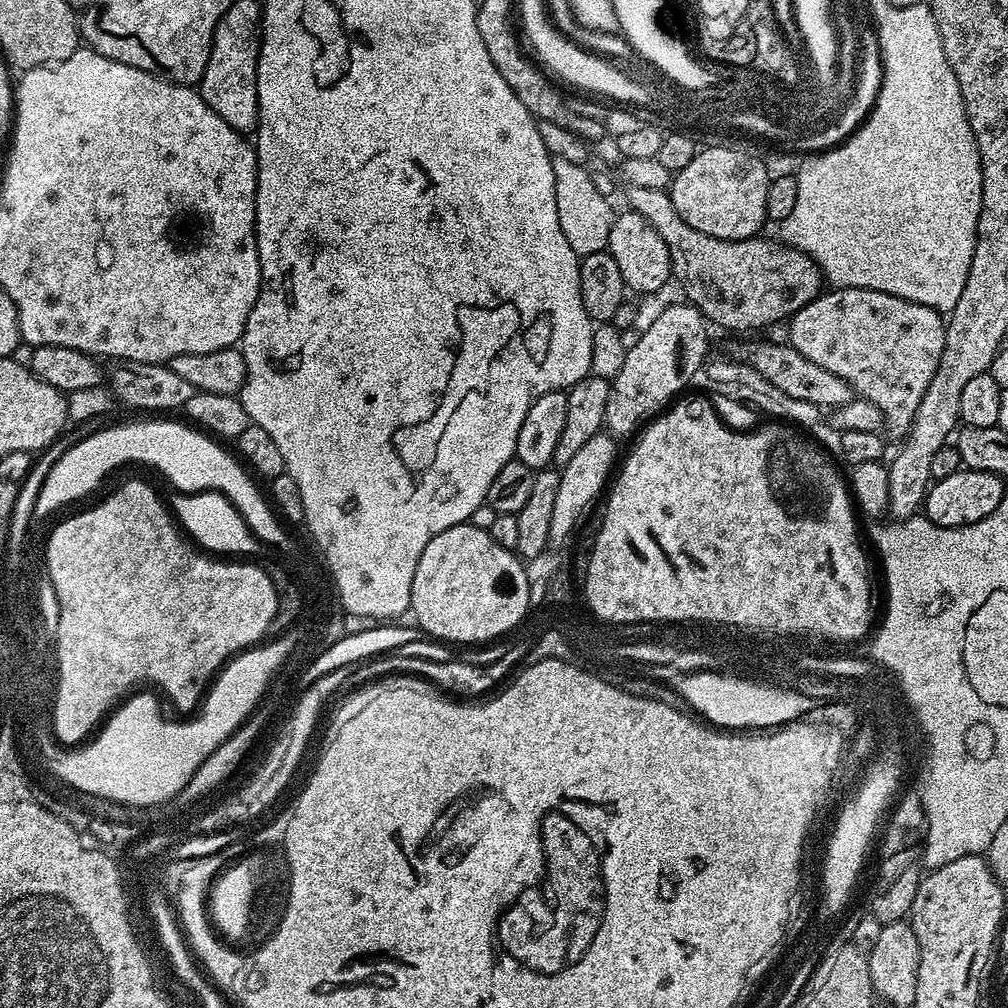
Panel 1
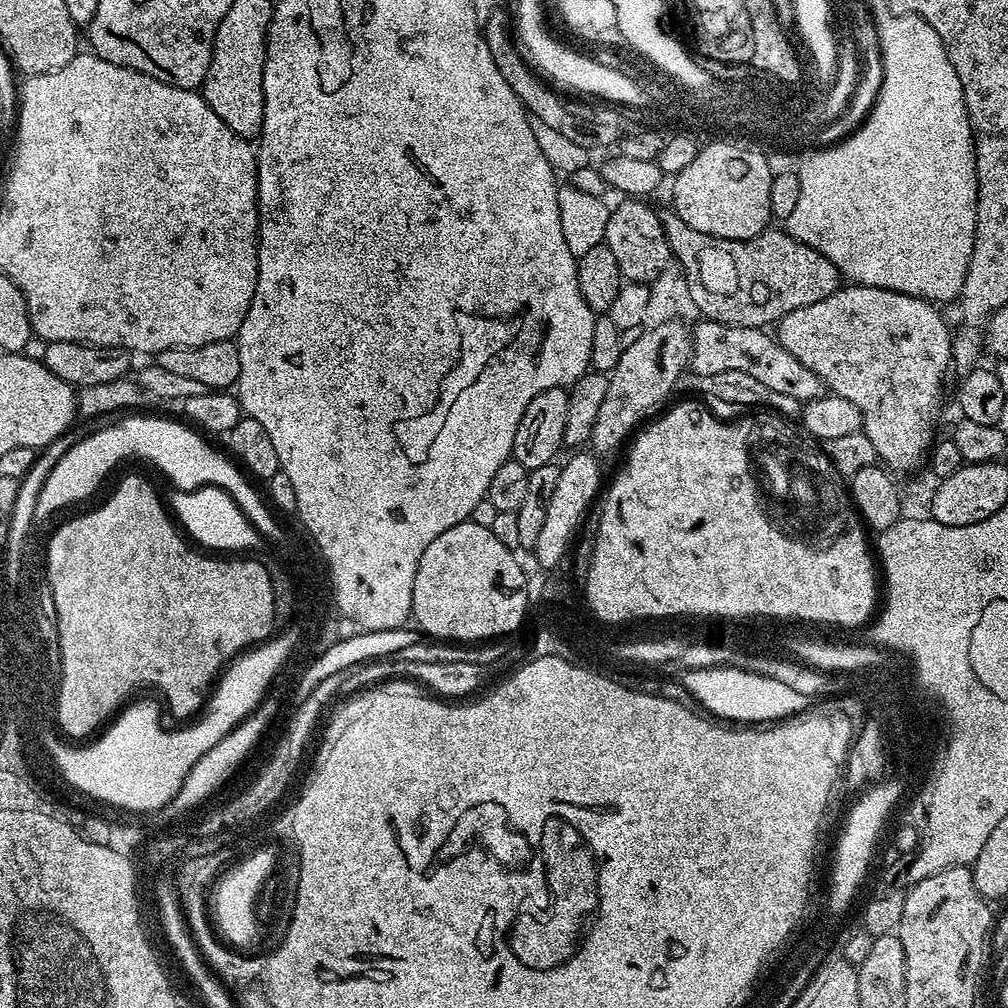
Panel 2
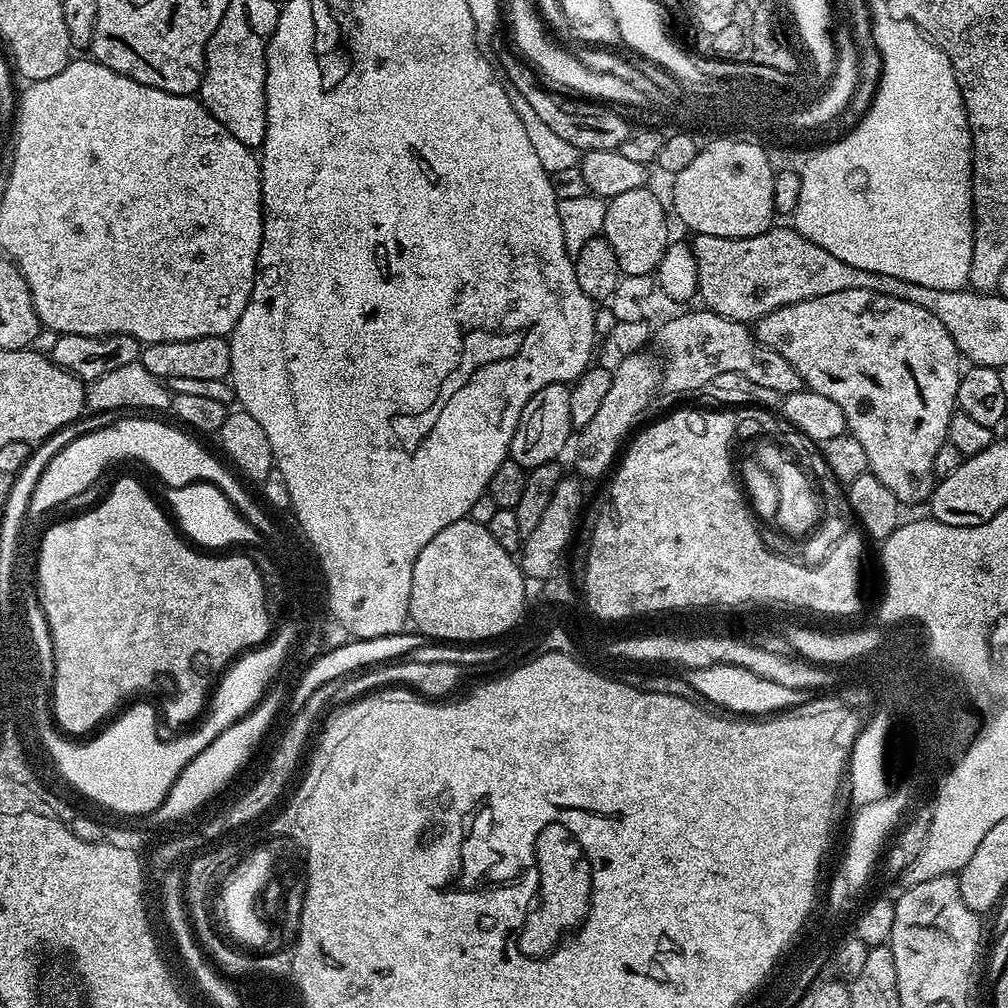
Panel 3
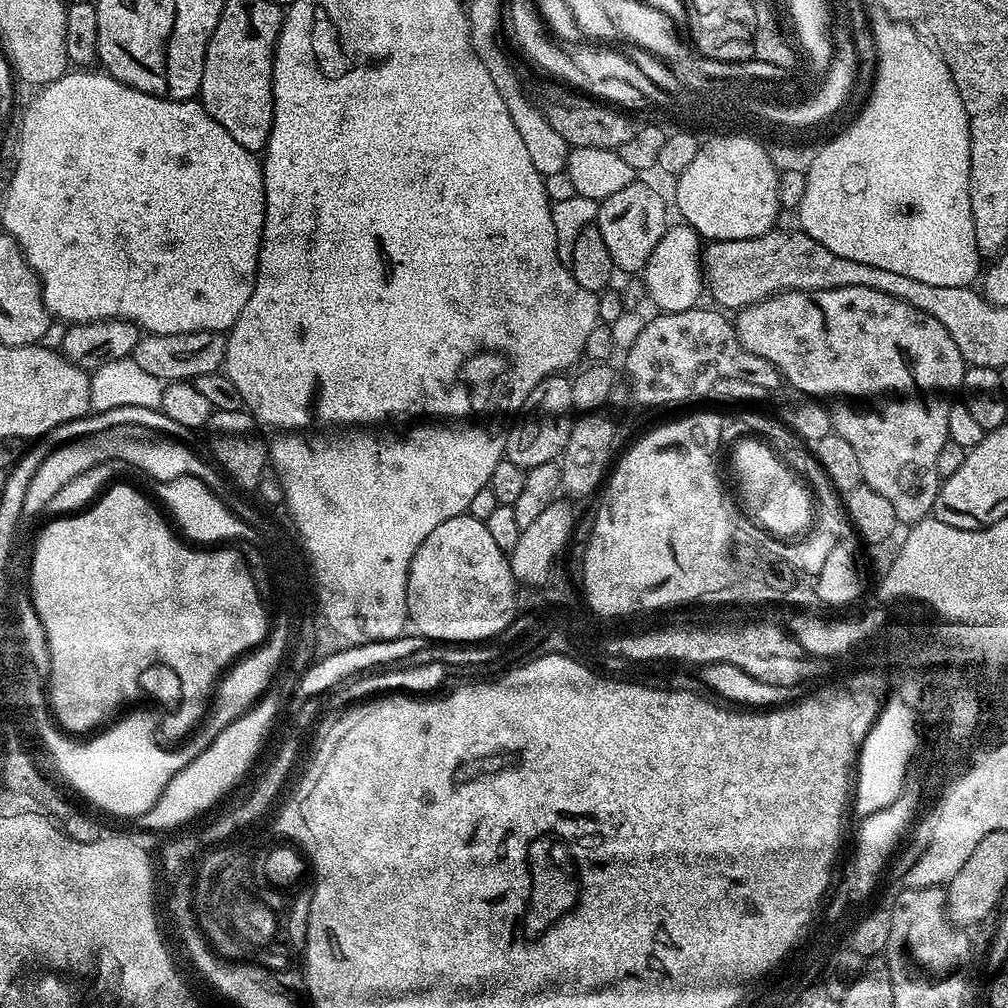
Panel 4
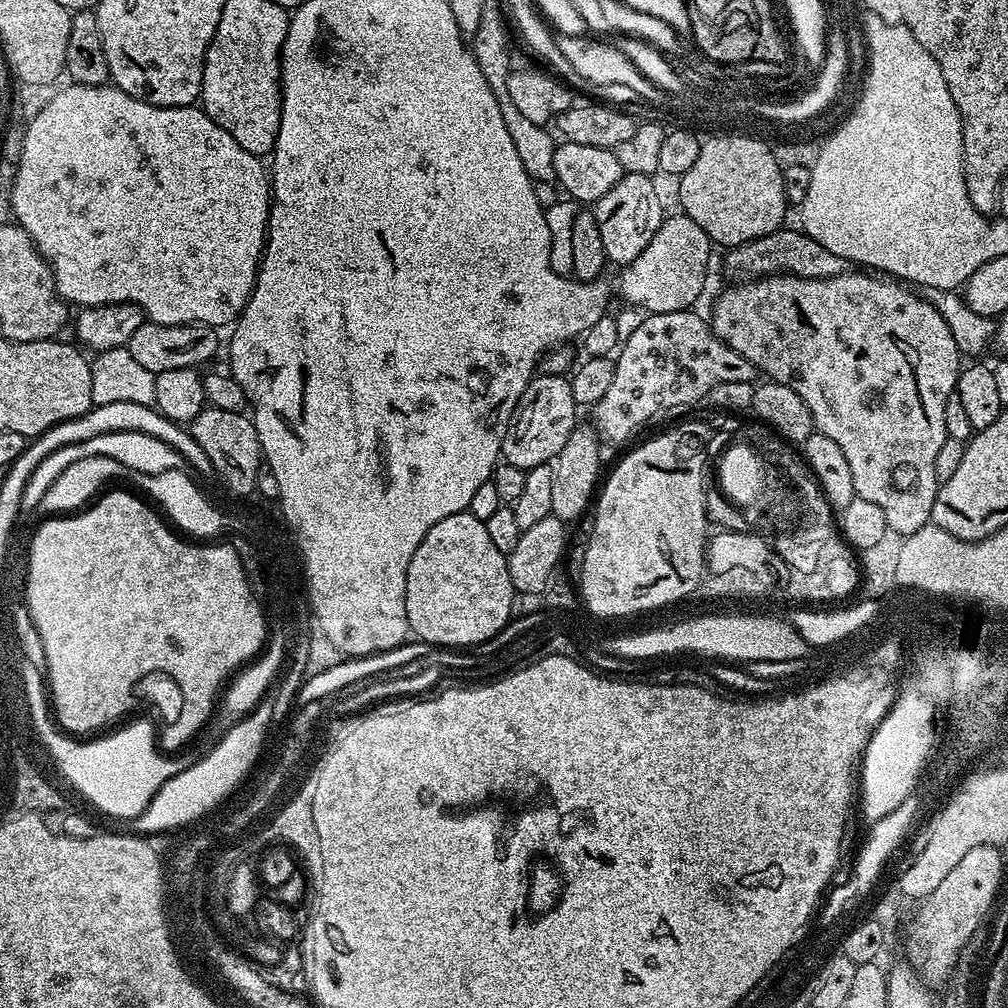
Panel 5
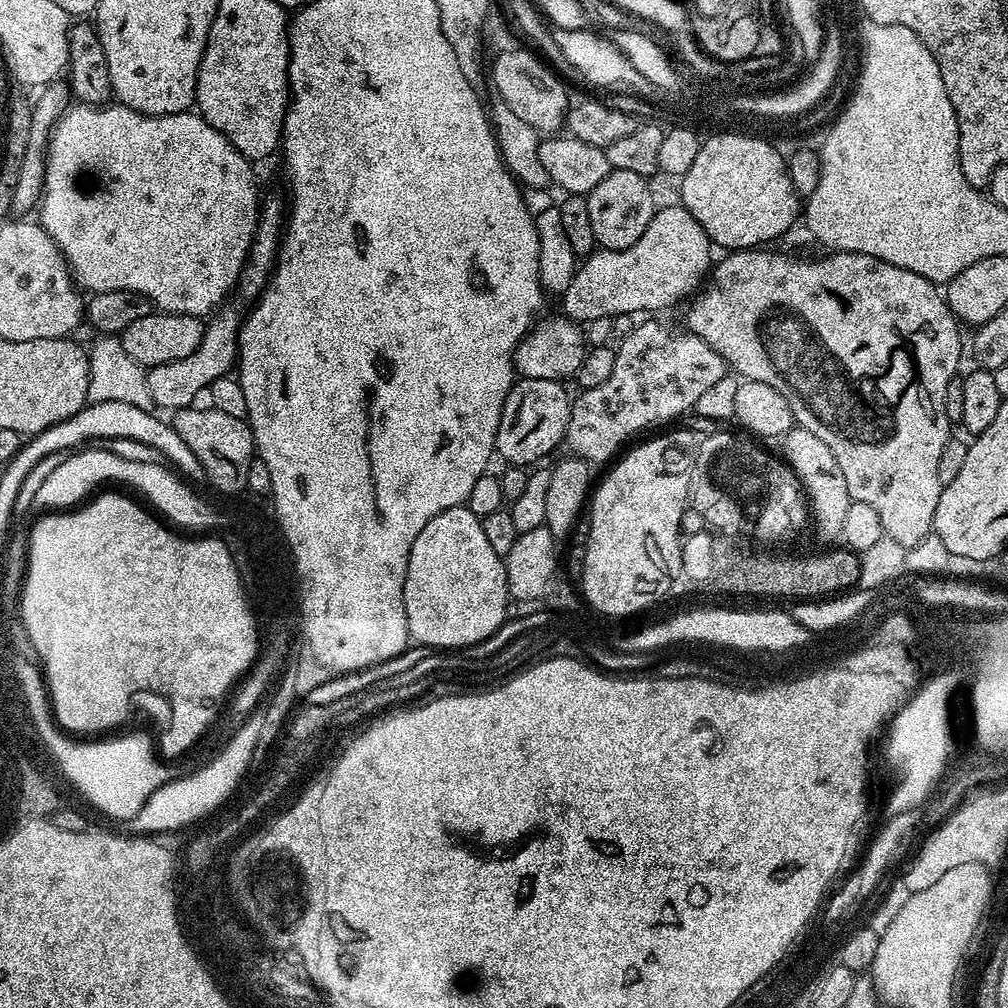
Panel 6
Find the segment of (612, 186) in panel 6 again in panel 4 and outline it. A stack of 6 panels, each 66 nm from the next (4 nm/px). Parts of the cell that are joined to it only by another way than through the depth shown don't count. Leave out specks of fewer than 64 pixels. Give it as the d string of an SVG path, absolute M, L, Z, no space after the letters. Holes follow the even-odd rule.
M637 182L626 186L626 190L618 190L618 194L610 194L610 198L599 201L599 206L594 227L602 230L613 269L639 273L647 266L654 246L658 246L670 224L663 198L650 185Z

